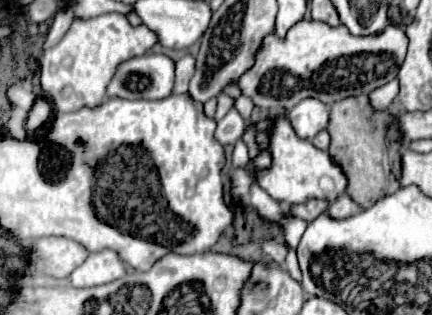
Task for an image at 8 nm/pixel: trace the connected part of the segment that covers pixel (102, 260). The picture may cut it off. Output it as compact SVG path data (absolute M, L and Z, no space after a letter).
M104 249L98 253L90 253L88 259L76 267L70 275L74 287L96 287L126 275L126 265L116 251Z

